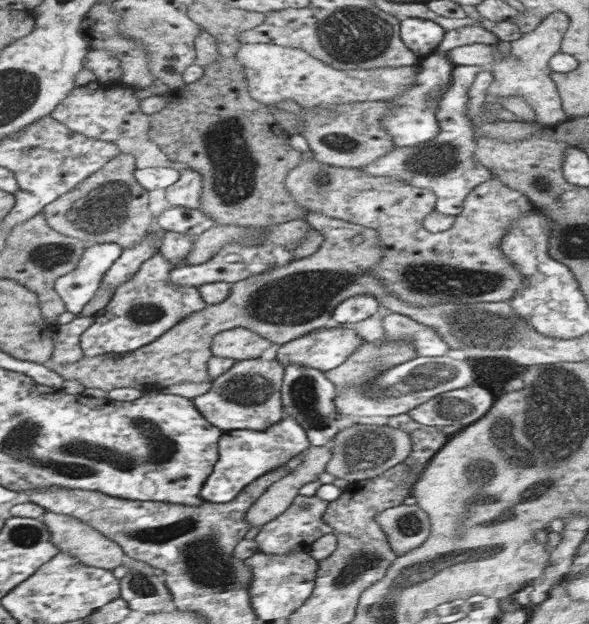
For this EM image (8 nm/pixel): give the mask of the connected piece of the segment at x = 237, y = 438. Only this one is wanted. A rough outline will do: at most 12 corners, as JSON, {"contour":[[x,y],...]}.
{"contour":[[292,416],[218,442],[204,501],[232,502],[248,483],[310,446]]}

